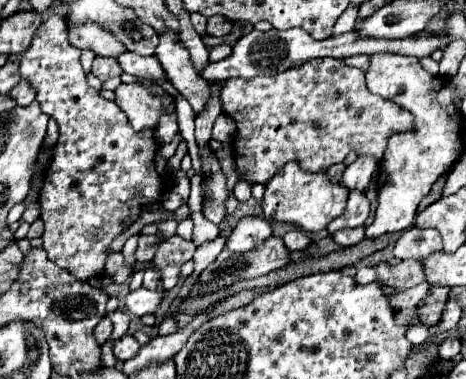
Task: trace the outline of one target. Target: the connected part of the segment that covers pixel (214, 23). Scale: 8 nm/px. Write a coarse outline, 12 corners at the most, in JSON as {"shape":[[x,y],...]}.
{"shape":[[222,16],[208,18],[206,32],[210,36],[224,36],[230,24]]}

